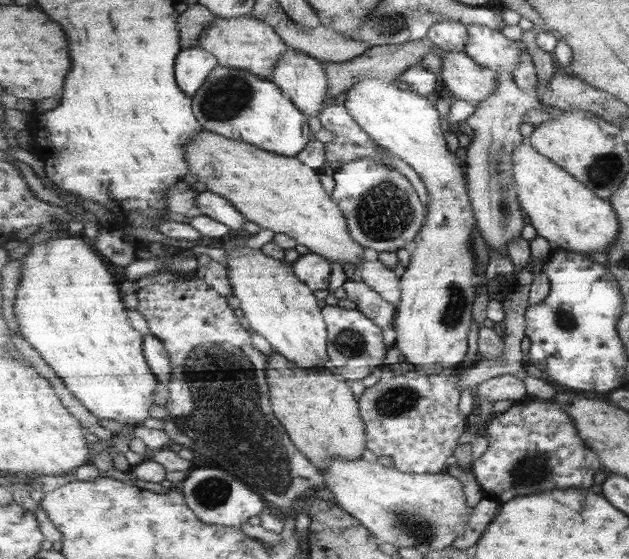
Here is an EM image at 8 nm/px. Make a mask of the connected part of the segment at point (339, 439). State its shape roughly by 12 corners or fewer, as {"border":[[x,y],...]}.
{"border":[[273,352],[271,404],[321,471],[360,459],[367,426],[345,379]]}

